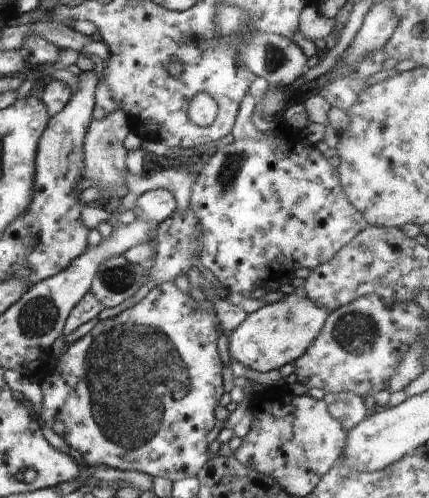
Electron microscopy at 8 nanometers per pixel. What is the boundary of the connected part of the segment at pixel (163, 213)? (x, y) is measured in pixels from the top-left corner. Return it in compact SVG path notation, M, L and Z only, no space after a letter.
M154 189L146 191L134 201L132 211L138 220L160 224L174 210L177 210L174 194L170 190Z

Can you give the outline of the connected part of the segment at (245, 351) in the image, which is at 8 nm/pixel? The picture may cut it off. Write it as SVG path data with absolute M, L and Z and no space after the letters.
M296 293L285 295L277 302L248 313L246 319L229 336L230 354L240 364L258 372L279 369L284 364L293 363L310 348L319 337L328 313L326 308L312 302L308 296L297 296Z

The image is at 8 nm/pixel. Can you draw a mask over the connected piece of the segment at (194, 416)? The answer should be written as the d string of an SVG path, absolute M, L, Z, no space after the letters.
M173 282L160 284L152 288L148 294L131 308L120 314L99 321L85 336L76 340L72 346L64 349L54 367L50 368L46 375L40 379L39 385L42 389L42 406L40 406L40 418L44 426L54 430L60 438L69 446L78 450L85 464L92 466L110 466L118 470L136 471L148 474L152 477L160 476L176 482L185 477L196 477L200 468L210 460L208 456L208 432L214 428L216 418L214 409L223 402L225 398L222 383L222 367L224 363L218 355L217 338L223 329L220 326L216 312L210 312L188 292L182 292Z

